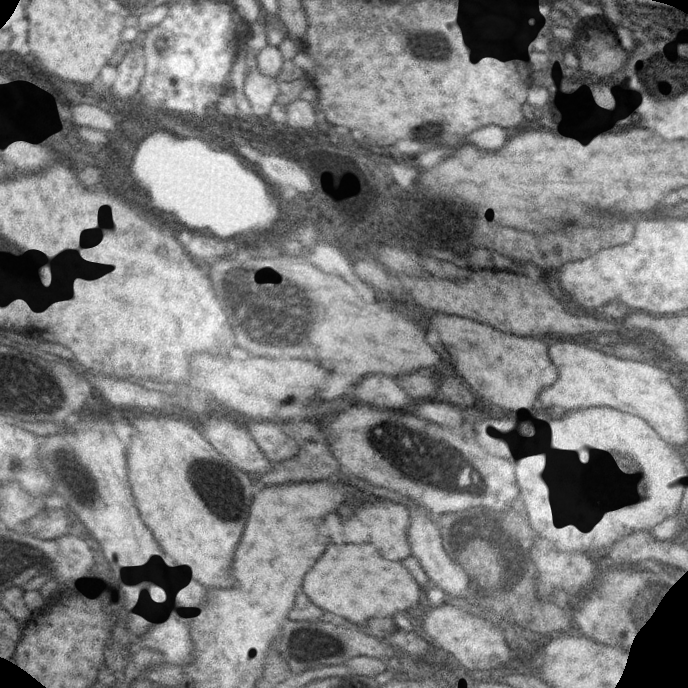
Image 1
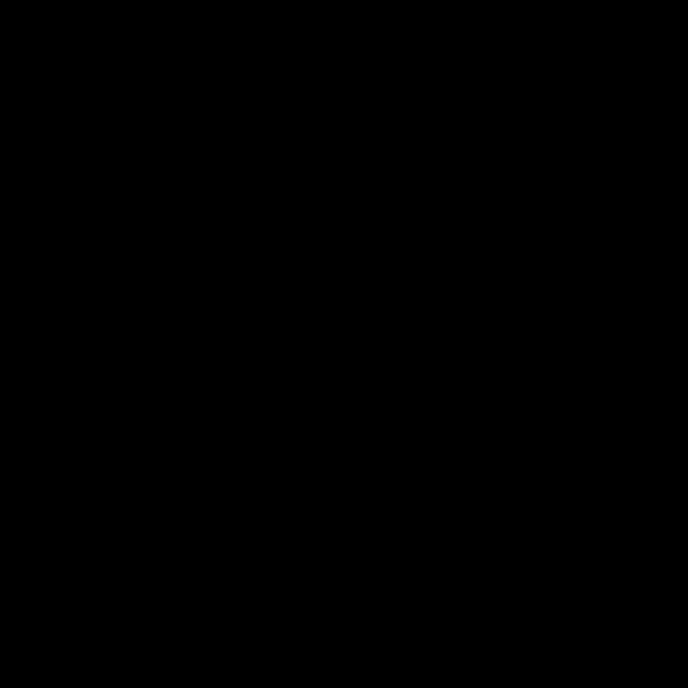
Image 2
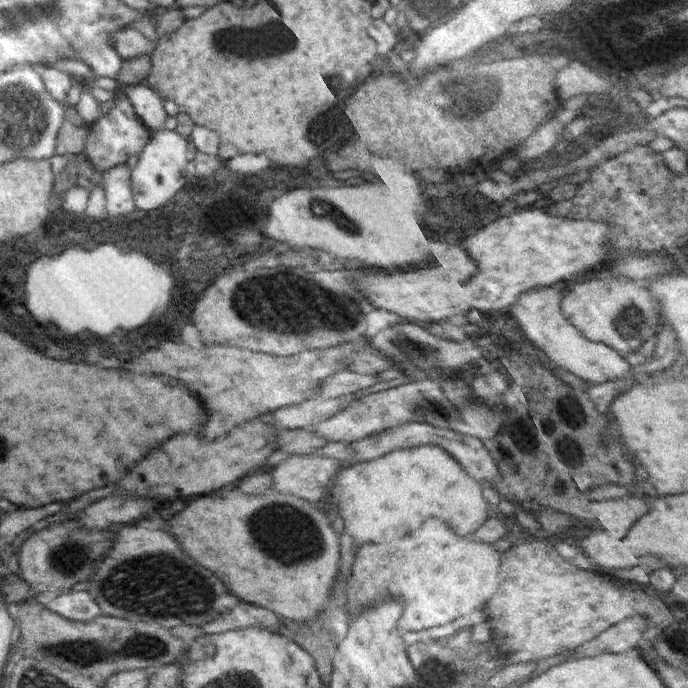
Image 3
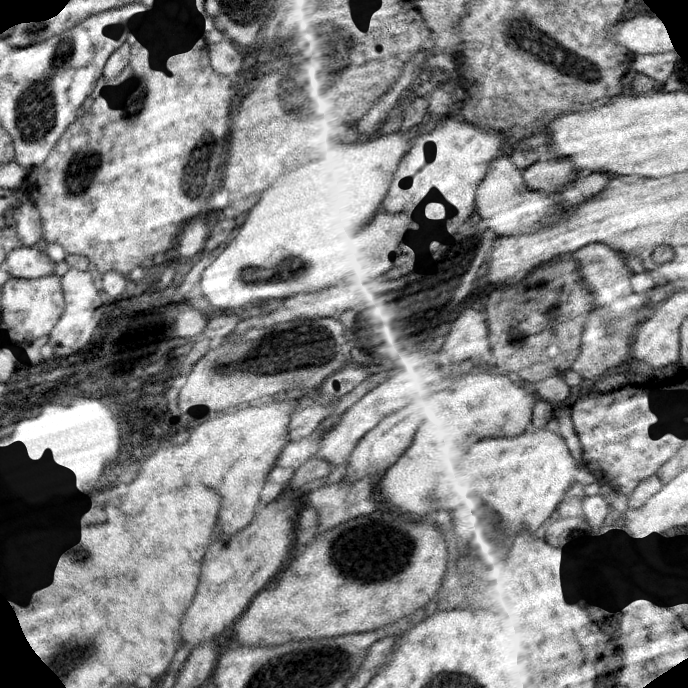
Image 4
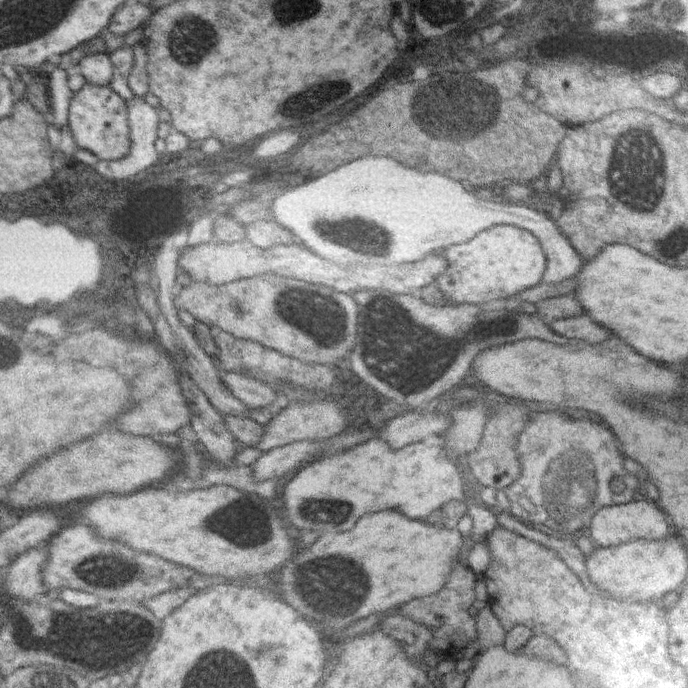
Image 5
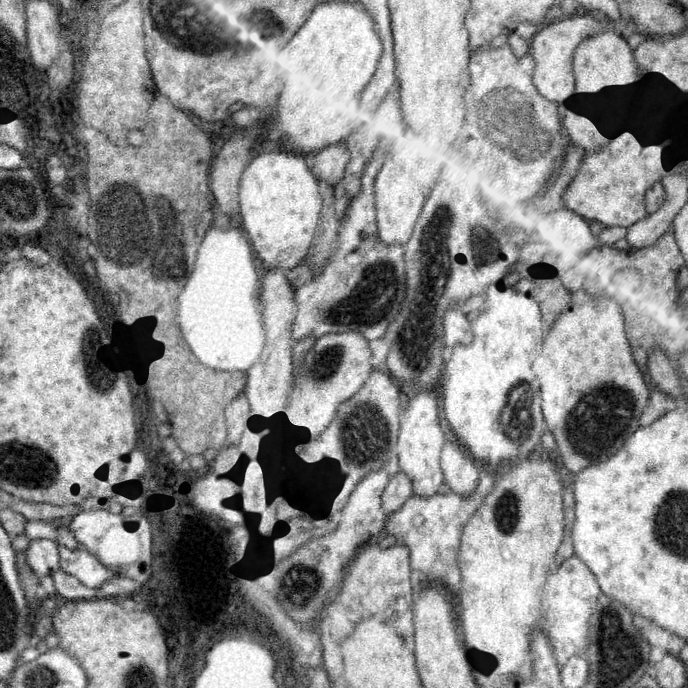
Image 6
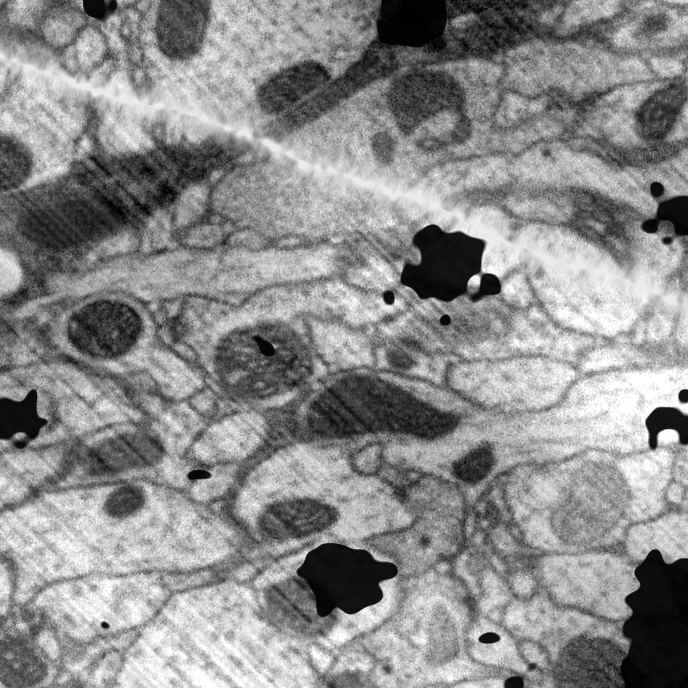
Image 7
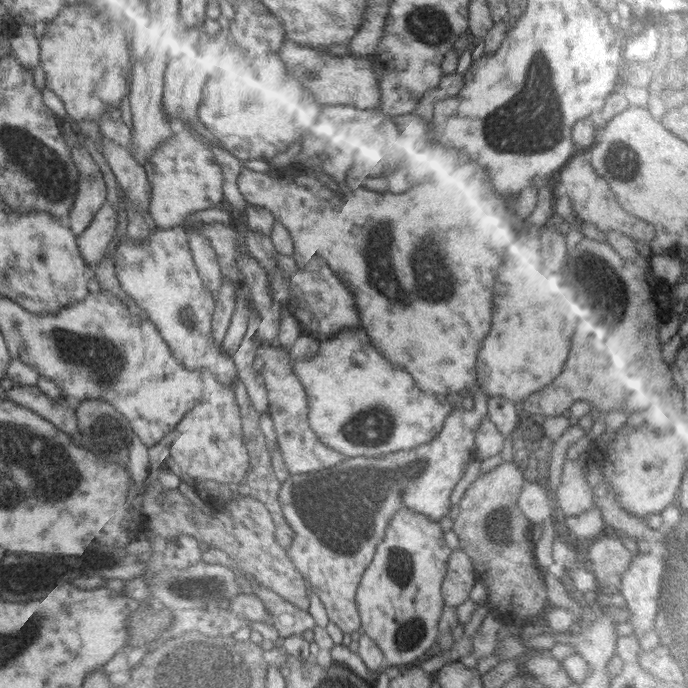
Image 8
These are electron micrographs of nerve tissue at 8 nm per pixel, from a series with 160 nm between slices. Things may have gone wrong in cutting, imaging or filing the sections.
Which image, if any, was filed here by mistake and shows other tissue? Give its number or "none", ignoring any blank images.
8

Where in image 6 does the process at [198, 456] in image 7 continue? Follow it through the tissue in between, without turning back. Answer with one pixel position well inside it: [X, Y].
[421, 439]

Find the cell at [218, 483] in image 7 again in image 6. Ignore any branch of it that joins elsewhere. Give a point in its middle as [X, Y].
[461, 473]

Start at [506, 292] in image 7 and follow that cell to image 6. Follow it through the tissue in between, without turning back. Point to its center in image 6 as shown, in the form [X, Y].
[329, 164]

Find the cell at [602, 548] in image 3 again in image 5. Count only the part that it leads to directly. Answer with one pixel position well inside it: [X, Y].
[640, 519]

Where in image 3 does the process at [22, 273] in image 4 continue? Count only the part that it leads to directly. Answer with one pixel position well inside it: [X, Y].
[148, 102]

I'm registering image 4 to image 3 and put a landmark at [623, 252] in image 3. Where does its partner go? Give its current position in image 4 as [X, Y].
[549, 118]

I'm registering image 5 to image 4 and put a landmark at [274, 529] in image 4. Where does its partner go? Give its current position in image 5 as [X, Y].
[210, 457]

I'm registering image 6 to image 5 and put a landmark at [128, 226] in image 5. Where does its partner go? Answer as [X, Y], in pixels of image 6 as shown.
[217, 556]

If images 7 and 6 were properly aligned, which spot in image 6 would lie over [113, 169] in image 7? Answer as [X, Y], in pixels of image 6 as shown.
[147, 566]

